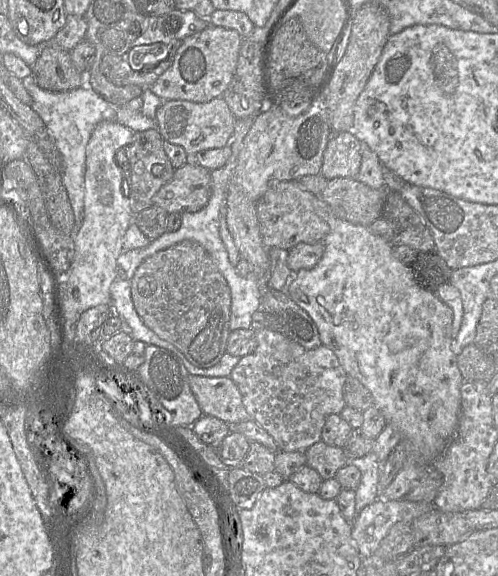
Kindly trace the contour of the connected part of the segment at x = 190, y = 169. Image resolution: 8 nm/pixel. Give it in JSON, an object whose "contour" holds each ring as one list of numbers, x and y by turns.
{"contour":[[198,163,175,169,173,178,152,197,152,204,170,213,194,213,206,206,211,196,211,171]]}

